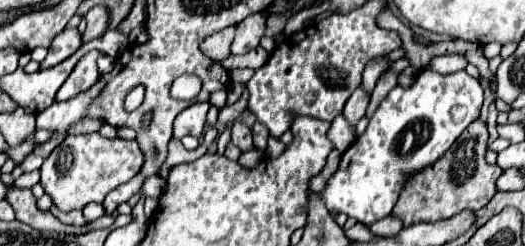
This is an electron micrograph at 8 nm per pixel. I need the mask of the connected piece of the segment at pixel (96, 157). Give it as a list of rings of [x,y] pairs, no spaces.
[[[68,134],[44,160],[40,182],[60,210],[74,210],[88,202],[102,202],[110,190],[134,178],[142,162],[144,158],[136,140],[110,140],[100,134]]]

